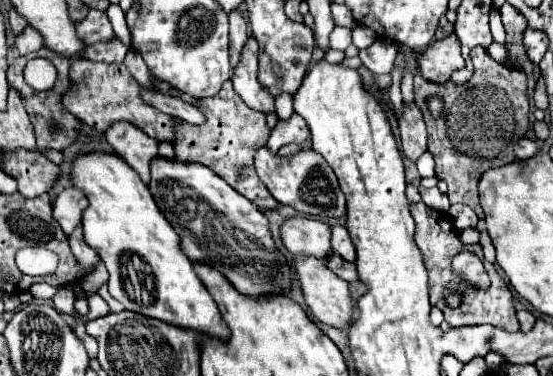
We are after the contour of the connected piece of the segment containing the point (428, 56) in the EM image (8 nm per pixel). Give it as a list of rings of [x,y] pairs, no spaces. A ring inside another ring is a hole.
[[[451,34],[443,40],[437,40],[423,52],[419,70],[423,78],[437,82],[437,84],[445,84],[451,78],[451,74],[455,70],[461,70],[463,66],[465,66],[465,60],[461,56],[459,38]]]

